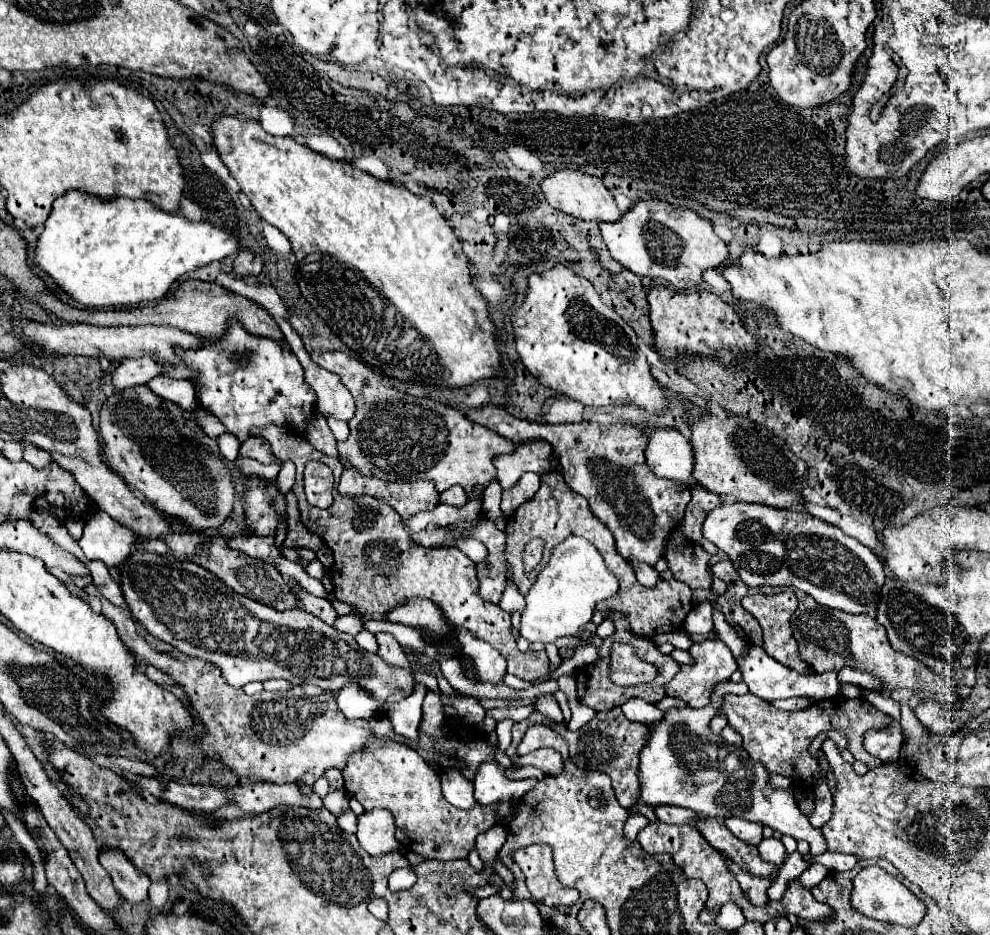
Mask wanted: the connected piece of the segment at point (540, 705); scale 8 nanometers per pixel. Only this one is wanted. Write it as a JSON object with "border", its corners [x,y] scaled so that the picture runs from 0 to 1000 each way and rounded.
{"border":[[[557,742],[542,747],[542,759],[544,759],[546,764],[551,764],[553,768],[559,768],[561,772],[569,772],[569,764],[567,764],[567,757],[565,757],[563,749],[561,749]]]}

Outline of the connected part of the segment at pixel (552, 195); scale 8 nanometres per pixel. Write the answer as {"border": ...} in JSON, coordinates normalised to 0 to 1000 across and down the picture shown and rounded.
{"border":[[[561,182],[557,188],[553,188],[548,195],[546,195],[546,203],[551,207],[551,214],[575,229],[575,231],[581,231],[585,235],[599,235],[599,237],[621,237],[625,235],[627,227],[617,210],[617,205],[611,201],[611,197],[601,190],[601,188],[591,188],[583,182]]]}

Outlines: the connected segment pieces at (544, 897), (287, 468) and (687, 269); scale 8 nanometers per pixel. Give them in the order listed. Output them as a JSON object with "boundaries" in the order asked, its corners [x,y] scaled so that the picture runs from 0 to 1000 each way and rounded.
{"boundaries":[[[[538,903],[522,909],[518,918],[532,937],[534,954],[544,967],[577,969],[585,963],[585,952],[569,948],[561,937],[557,905]]],[[[286,494],[286,501],[284,501],[282,509],[280,509],[282,526],[288,530],[294,524],[296,516],[298,516],[298,496],[296,494]]],[[[643,216],[641,222],[637,222],[633,229],[627,231],[623,240],[605,240],[609,257],[617,270],[617,274],[627,280],[633,289],[637,289],[643,295],[656,295],[656,297],[670,297],[676,304],[680,304],[686,310],[696,310],[702,308],[710,302],[710,291],[716,287],[726,287],[732,284],[736,276],[734,261],[722,250],[720,240],[714,237],[712,233],[706,233],[700,225],[692,222],[682,222],[674,216]]]]}

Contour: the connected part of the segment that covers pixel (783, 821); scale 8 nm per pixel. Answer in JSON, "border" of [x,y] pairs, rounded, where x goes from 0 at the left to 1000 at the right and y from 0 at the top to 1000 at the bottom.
{"border":[[[720,747],[716,755],[672,761],[672,768],[658,779],[656,796],[647,804],[645,834],[647,834],[647,860],[680,860],[706,868],[716,875],[746,873],[757,879],[769,879],[789,892],[797,892],[805,898],[819,903],[819,913],[827,916],[835,909],[829,888],[821,886],[819,879],[805,864],[799,845],[779,841],[777,824],[759,813],[759,809],[742,796],[732,794],[716,781],[716,772],[726,761],[726,749]]]}

